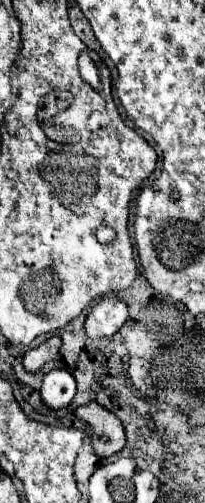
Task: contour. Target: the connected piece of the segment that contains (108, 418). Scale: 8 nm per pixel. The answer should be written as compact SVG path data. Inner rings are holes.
M89 402L89 404L79 406L75 410L75 416L93 428L91 442L93 442L93 450L99 458L109 458L123 450L125 430L123 430L121 420L113 412L105 410L97 402Z

